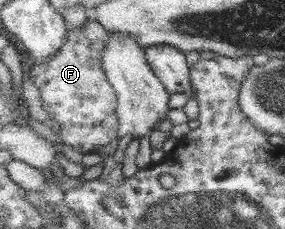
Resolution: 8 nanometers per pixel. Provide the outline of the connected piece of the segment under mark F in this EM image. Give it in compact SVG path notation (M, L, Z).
M97 20L86 22L81 28L70 28L69 38L61 50L48 61L38 62L30 69L30 78L38 87L42 108L59 123L59 137L66 146L84 154L111 150L119 135L120 120L117 112L118 96L105 72L102 54L108 43L109 32Z

